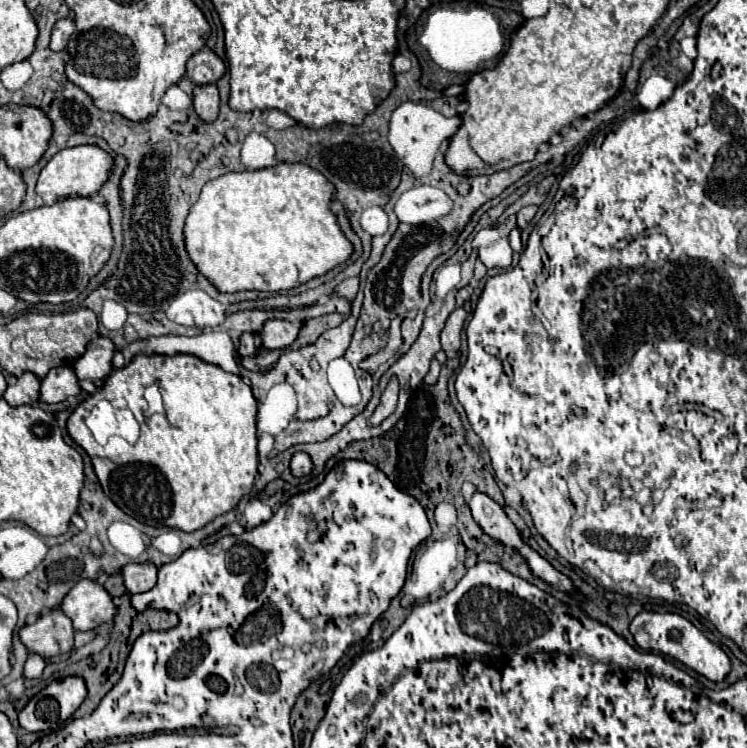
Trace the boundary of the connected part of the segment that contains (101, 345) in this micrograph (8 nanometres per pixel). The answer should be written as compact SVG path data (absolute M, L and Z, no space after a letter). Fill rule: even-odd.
M93 336L85 354L77 358L73 364L73 370L79 380L103 380L111 374L111 358L113 358L115 346L109 338Z

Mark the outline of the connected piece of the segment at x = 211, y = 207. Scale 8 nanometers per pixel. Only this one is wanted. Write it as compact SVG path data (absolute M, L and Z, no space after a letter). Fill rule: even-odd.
M275 164L253 172L229 172L209 180L199 200L191 206L185 218L185 250L197 270L219 292L281 292L297 288L307 280L321 276L345 262L351 254L351 242L337 226L337 218L329 210L333 184L307 164Z

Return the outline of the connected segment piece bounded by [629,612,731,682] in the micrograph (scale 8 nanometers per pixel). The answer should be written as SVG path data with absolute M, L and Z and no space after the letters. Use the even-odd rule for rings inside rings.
M641 612L631 620L629 630L631 630L639 648L671 656L671 658L679 660L681 664L693 668L695 672L699 672L701 676L705 676L711 682L721 682L727 676L727 672L731 670L731 662L729 662L727 654L719 646L709 642L701 630L697 630L689 620L685 620L679 614L673 614L673 612L665 612L665 614Z

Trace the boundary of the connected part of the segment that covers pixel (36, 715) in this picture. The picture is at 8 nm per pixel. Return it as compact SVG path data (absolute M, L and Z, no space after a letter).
M81 676L55 680L27 702L19 712L19 724L29 732L59 730L83 704L85 696L87 686Z

